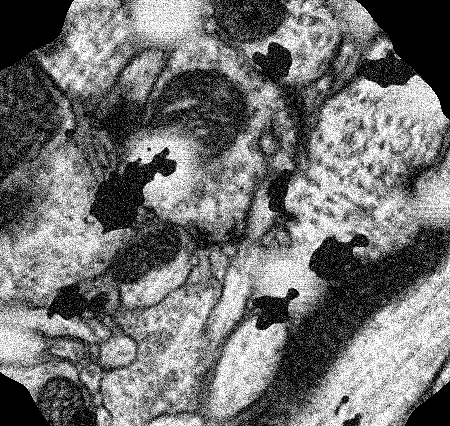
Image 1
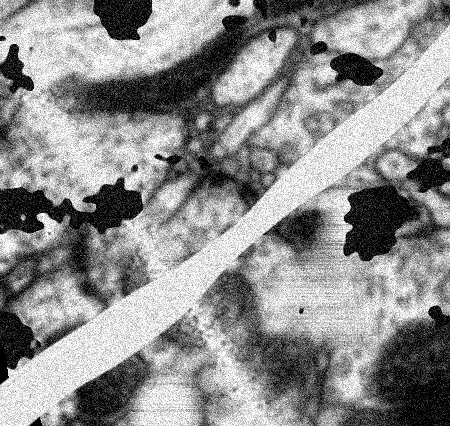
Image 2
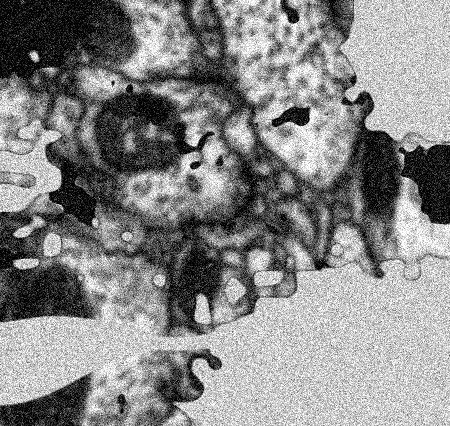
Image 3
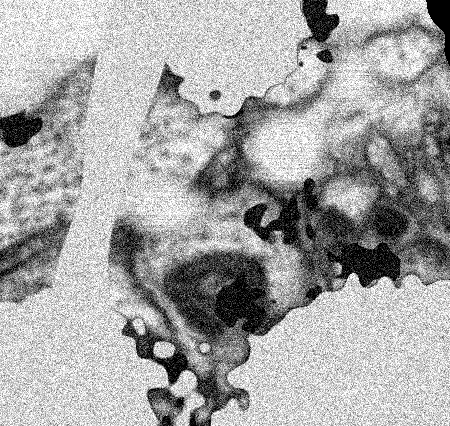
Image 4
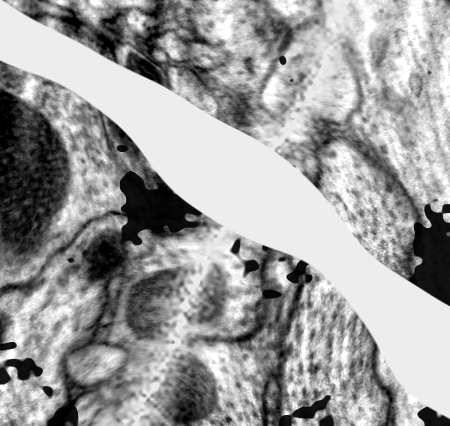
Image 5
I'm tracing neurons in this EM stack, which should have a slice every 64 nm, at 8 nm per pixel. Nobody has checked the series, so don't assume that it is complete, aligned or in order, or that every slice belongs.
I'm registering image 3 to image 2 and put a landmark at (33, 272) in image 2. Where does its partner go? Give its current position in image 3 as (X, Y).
(204, 31)

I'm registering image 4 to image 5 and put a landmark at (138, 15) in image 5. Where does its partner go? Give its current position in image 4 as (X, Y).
(432, 186)

